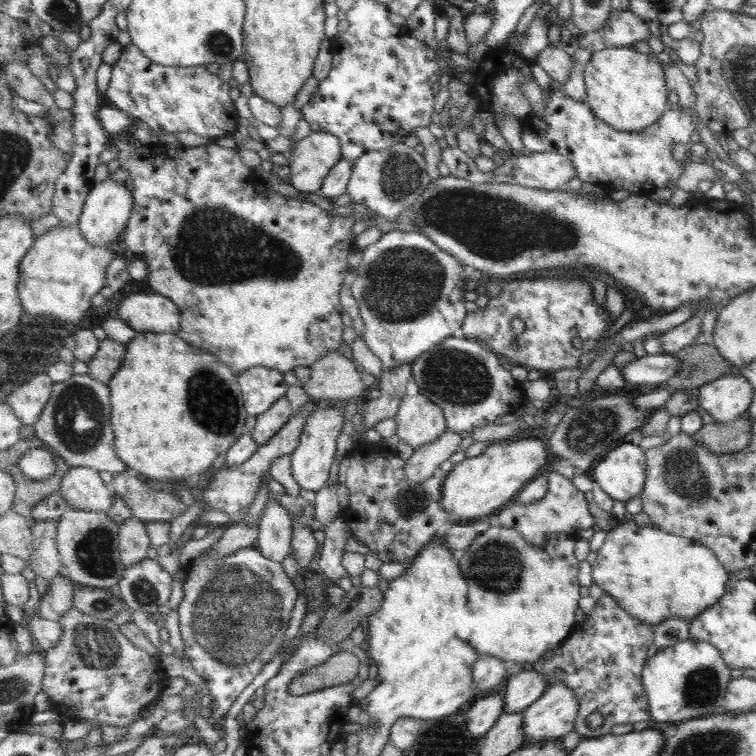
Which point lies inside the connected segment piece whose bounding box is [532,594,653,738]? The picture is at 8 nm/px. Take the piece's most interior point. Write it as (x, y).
(601, 659)

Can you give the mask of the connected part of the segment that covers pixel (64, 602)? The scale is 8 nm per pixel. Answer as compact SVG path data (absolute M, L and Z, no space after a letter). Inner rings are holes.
M65 572L49 581L45 595L38 600L36 614L43 620L59 622L74 607L75 583Z

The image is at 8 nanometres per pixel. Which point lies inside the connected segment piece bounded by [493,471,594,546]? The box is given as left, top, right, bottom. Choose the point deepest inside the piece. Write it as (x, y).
(562, 509)

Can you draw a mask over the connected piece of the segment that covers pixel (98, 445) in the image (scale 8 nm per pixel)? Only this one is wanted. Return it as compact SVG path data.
M75 374L73 378L69 378L65 382L57 382L53 386L49 403L41 414L39 421L33 426L34 434L39 440L49 445L56 456L63 457L70 467L86 466L87 468L93 468L95 471L108 472L115 476L117 473L125 473L125 471L131 469L117 454L115 448L116 434L114 433L114 427L110 424L111 416L111 388L106 383L100 382L89 374L82 376Z

